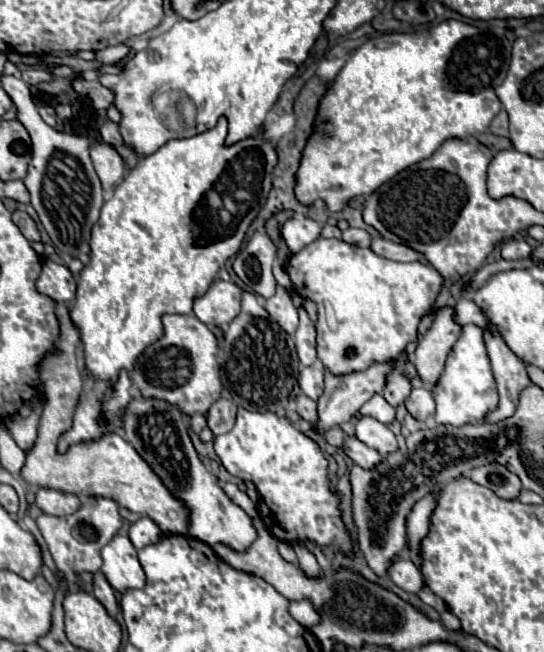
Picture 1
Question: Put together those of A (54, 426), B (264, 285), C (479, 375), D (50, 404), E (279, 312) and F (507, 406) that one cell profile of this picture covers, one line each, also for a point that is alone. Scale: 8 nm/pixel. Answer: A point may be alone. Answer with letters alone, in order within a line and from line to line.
A D
B
C
E
F

